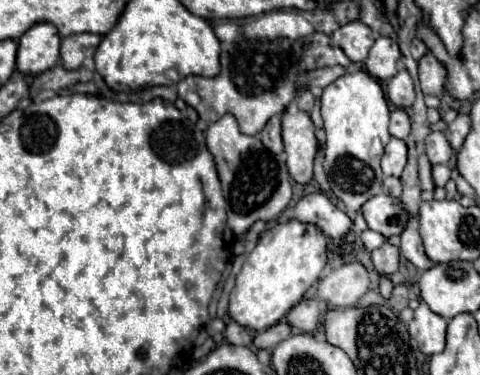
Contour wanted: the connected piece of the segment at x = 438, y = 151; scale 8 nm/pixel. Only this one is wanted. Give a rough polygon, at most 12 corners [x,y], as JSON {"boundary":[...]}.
{"boundary":[[442,131],[424,139],[432,165],[448,163],[452,147]]}

